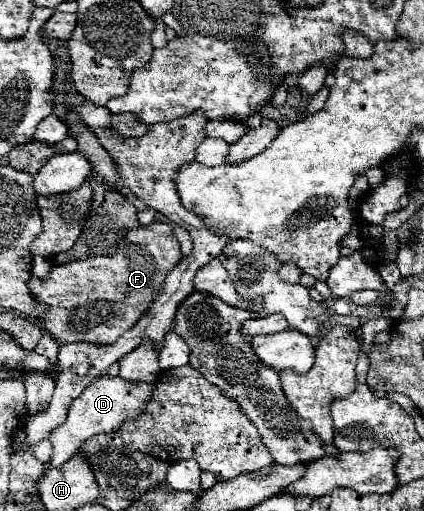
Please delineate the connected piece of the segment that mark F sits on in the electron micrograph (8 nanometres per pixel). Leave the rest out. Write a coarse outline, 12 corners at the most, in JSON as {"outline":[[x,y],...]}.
{"outline":[[170,225],[30,277],[60,345],[110,345],[182,251]]}

